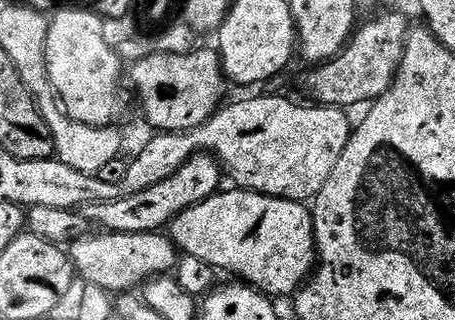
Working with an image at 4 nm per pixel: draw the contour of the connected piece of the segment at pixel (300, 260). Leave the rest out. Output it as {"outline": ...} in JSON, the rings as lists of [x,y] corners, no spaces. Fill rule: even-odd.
{"outline":[[[220,190],[205,202],[185,210],[176,216],[169,225],[169,237],[178,251],[184,256],[201,258],[217,270],[223,268],[232,272],[244,284],[250,284],[265,296],[294,297],[295,293],[307,283],[315,271],[317,253],[315,250],[315,217],[306,203],[297,200],[282,200],[276,196],[266,196],[260,192],[246,190]]]}

